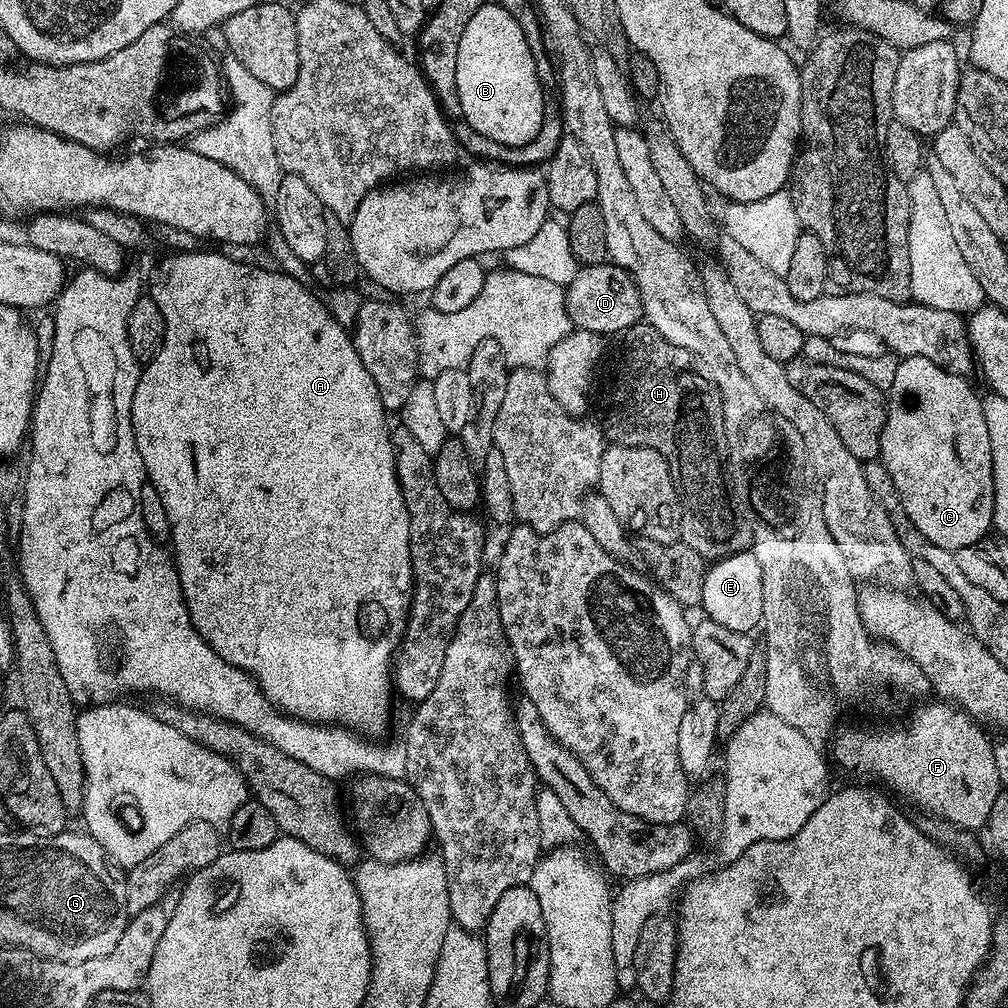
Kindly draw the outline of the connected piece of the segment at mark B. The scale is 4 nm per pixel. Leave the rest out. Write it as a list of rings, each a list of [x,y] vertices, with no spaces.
[[[489,2],[467,23],[457,44],[457,94],[461,99],[463,123],[468,123],[480,136],[505,144],[505,149],[518,148],[534,140],[542,126],[546,95],[536,73],[537,53],[528,45],[526,34],[508,11],[498,2]]]

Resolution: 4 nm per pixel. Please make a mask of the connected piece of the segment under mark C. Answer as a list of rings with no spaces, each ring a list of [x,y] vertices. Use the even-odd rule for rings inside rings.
[[[906,356],[894,374],[892,391],[886,396],[884,428],[880,431],[879,461],[888,471],[898,498],[914,526],[951,552],[974,548],[992,528],[994,510],[994,470],[990,450],[990,430],[986,430],[981,393],[976,393],[963,376],[950,374],[930,358]]]

